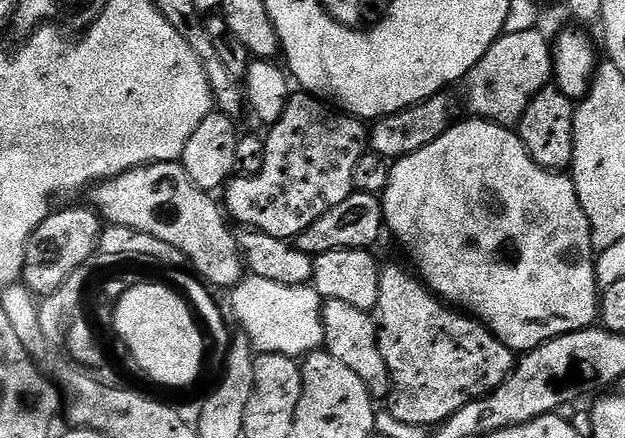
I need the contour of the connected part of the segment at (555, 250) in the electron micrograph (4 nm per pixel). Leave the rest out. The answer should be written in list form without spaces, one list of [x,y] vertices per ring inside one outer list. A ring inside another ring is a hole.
[[[469,117],[466,123],[454,122],[435,141],[431,141],[431,145],[423,145],[423,149],[404,155],[390,166],[389,180],[380,201],[383,223],[388,234],[390,231],[401,242],[401,247],[409,254],[421,282],[438,299],[484,323],[493,336],[510,351],[533,351],[549,339],[594,326],[599,315],[599,288],[593,268],[595,248],[593,239],[589,236],[589,223],[575,193],[575,185],[568,174],[543,170],[527,153],[516,130],[476,117]]]

